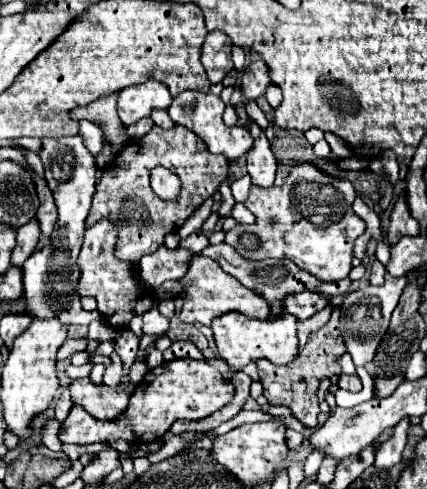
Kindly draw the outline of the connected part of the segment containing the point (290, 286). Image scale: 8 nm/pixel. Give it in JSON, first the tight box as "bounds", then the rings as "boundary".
{"bounds":[202,243,350,303],"boundary":[[[220,243],[220,245],[208,245],[202,255],[206,257],[212,257],[214,261],[220,263],[220,267],[230,273],[232,277],[236,277],[242,285],[246,285],[248,289],[252,289],[254,293],[260,293],[260,297],[266,301],[266,303],[284,303],[284,299],[288,295],[294,295],[294,293],[300,293],[302,289],[308,289],[308,291],[316,291],[320,293],[322,297],[330,297],[330,299],[336,299],[336,297],[346,297],[348,291],[350,291],[350,279],[342,279],[338,283],[324,283],[320,279],[316,279],[314,275],[310,275],[308,271],[296,267],[292,261],[288,259],[280,259],[280,261],[272,261],[272,259],[264,259],[264,261],[244,261],[244,257],[240,257],[240,253],[226,245],[226,243]]]}

